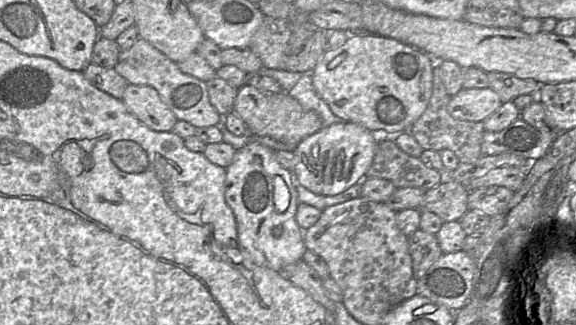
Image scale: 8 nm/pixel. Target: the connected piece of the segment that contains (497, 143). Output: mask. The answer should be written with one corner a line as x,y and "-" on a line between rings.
519,117
499,132
485,130
481,153
482,155
511,153
535,161
545,155
554,139
552,131
540,131

